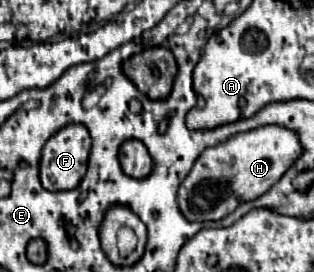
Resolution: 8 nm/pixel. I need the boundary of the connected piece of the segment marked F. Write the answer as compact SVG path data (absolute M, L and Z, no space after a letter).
M70 124L56 132L42 150L40 160L40 182L46 190L72 190L80 184L86 174L86 162L90 154L90 134L82 124Z

